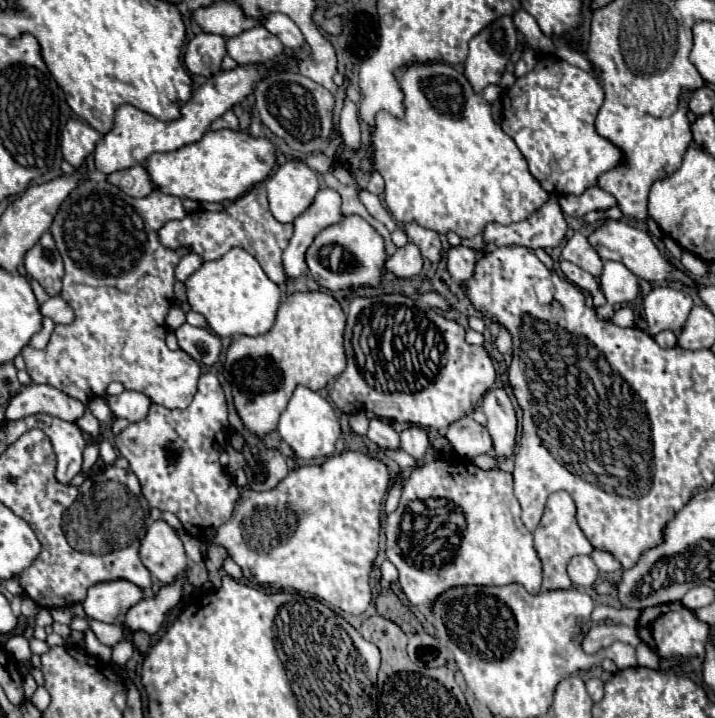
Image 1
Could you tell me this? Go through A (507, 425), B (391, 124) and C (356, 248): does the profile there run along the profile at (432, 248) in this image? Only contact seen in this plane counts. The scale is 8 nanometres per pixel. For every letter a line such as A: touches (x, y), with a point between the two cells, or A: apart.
A: apart
B: touches (421, 225)
C: apart

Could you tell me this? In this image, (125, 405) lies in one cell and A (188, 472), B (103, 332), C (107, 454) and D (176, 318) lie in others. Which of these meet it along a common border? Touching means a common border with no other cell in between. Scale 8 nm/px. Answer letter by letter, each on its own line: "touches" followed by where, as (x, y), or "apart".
A: touches (145, 416)
B: touches (141, 392)
C: apart
D: apart

